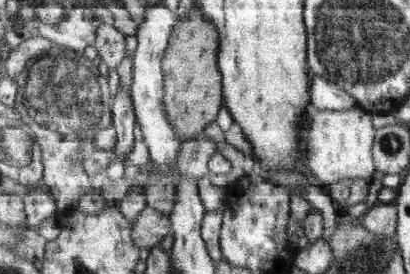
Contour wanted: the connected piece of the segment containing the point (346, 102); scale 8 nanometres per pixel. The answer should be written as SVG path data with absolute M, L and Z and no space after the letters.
M322 76L311 79L312 105L315 109L348 111L360 107L357 99L337 83Z

